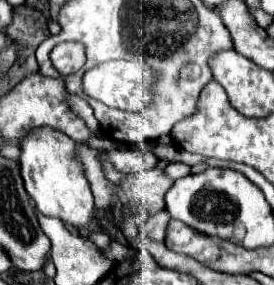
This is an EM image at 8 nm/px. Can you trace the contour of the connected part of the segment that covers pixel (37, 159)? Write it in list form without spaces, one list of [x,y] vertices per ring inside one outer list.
[[[41,126],[27,132],[19,148],[19,166],[25,180],[25,190],[35,200],[37,210],[45,216],[59,218],[81,232],[87,232],[89,222],[93,220],[93,194],[83,164],[77,158],[77,142],[59,130]]]

